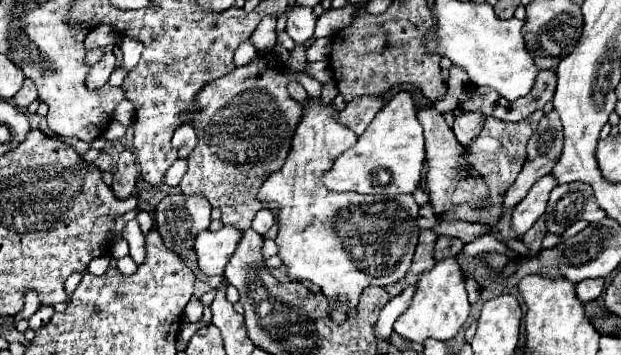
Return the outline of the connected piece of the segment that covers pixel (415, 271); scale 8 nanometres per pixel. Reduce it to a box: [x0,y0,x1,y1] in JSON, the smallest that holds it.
[385,230,437,296]

